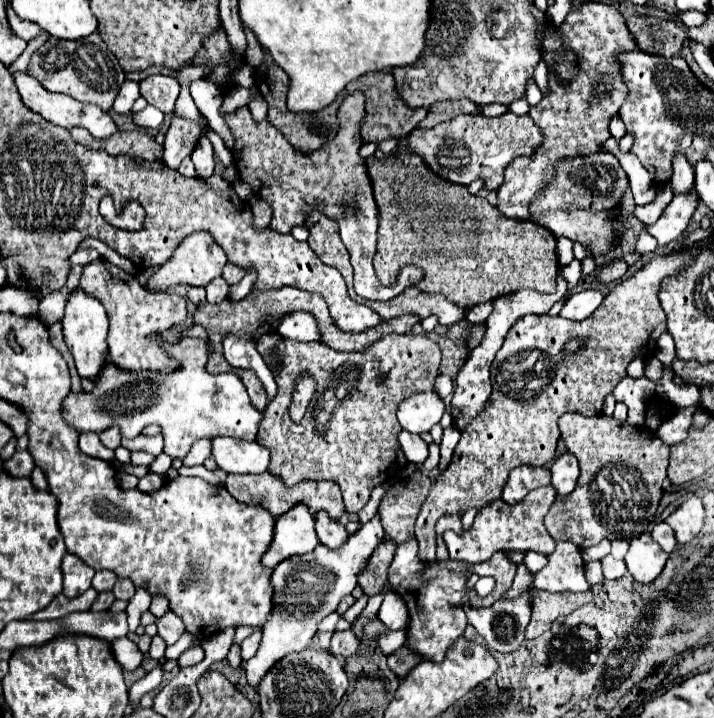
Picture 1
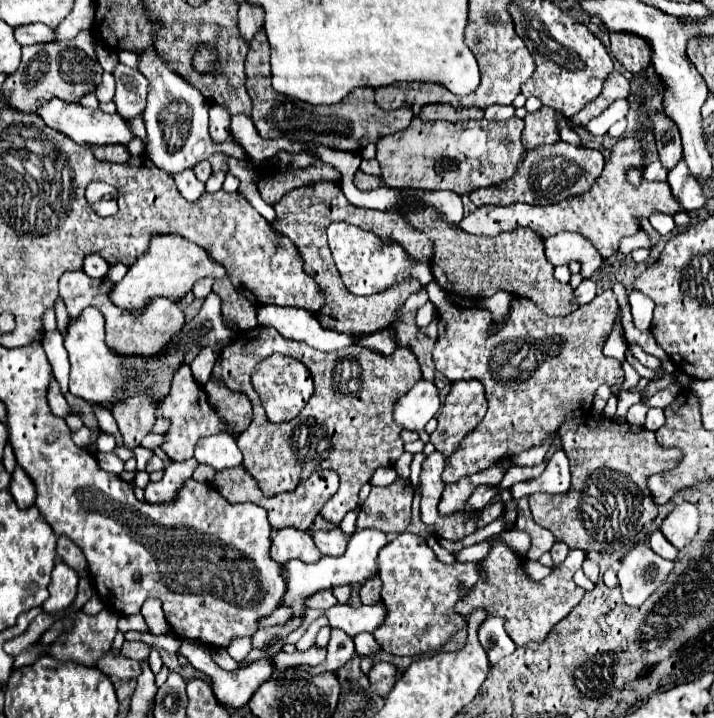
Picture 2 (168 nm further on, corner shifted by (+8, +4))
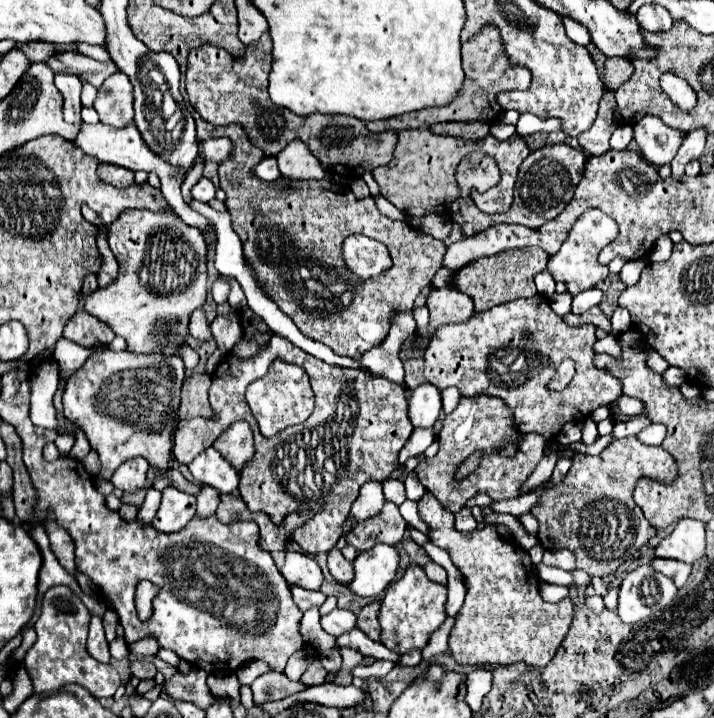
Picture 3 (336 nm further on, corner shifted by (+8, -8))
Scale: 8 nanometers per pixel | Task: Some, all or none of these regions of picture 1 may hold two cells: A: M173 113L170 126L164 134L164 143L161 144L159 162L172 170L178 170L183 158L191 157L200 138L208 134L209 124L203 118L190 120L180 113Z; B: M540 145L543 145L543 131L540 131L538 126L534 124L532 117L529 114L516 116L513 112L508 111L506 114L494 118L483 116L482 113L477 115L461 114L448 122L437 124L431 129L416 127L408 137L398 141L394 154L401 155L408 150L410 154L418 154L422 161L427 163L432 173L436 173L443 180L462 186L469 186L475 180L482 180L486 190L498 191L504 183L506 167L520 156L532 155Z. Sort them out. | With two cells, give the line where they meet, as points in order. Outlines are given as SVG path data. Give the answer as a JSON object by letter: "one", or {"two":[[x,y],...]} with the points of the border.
{"A":"one","B":"one"}

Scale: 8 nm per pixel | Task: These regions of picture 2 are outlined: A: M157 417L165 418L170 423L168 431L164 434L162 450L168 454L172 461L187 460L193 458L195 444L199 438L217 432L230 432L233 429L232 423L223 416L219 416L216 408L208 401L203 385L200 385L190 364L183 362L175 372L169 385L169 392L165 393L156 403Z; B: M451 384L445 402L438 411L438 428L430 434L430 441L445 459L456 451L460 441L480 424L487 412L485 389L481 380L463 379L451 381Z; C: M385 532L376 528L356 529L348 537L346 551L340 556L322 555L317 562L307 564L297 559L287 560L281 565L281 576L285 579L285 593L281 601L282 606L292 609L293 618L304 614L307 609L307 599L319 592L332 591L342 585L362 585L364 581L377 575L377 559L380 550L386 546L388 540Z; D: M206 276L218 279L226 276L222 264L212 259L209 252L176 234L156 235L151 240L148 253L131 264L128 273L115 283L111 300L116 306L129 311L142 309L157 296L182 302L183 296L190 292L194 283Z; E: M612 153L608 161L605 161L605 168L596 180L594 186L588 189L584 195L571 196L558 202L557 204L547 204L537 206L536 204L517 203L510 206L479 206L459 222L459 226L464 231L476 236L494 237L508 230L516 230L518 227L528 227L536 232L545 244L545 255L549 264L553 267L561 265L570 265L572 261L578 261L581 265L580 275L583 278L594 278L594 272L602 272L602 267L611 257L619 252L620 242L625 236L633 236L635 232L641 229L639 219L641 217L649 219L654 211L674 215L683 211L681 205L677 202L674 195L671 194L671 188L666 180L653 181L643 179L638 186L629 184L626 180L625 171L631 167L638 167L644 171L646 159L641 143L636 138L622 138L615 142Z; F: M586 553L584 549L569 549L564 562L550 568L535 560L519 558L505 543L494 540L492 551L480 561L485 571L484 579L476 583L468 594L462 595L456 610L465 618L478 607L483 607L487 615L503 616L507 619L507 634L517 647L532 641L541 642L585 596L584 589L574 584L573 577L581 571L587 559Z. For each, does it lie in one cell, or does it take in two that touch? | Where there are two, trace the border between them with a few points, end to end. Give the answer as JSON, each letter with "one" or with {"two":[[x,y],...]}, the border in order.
{"A":"one","B":"one","C":"one","D":"one","E":{"two":[[543,239],[563,230],[577,232],[583,235],[607,260]]},"F":{"two":[[523,559],[520,566],[522,571],[534,580],[543,578],[553,568]]}}

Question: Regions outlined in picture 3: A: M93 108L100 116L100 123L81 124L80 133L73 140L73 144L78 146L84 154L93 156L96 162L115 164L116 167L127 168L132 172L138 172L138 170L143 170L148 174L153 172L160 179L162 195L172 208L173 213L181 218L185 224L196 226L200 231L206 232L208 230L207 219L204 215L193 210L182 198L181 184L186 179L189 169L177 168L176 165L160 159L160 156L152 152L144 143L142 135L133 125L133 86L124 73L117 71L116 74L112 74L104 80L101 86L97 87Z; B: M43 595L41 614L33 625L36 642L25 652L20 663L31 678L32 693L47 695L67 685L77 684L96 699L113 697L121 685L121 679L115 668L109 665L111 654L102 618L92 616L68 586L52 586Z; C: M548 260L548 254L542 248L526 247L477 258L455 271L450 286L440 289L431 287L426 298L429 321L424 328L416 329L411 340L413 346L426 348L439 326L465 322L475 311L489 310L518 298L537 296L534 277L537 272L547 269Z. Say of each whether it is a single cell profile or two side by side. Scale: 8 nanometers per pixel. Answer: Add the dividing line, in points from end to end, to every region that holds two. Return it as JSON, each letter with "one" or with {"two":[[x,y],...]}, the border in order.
{"A":{"two":[[100,123],[114,127],[132,125]]},"B":{"two":[[93,616],[88,624],[85,647],[95,659],[108,664]]},"C":{"two":[[450,285],[465,293],[472,300],[475,310]]}}

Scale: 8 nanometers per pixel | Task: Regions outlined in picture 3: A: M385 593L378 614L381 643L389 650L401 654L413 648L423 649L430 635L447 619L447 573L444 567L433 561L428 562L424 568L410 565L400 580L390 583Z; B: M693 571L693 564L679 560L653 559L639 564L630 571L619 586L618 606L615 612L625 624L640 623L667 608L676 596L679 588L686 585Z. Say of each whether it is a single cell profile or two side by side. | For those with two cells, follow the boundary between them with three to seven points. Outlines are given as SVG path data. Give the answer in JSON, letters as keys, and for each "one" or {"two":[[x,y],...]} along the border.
{"A":{"two":[[424,568],[423,572],[429,579],[446,585]]},"B":{"two":[[650,561],[650,564],[668,577],[677,589]]}}

